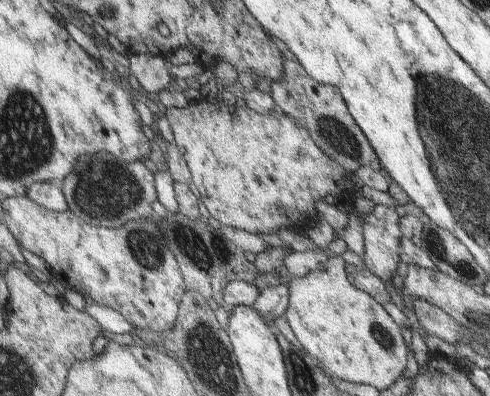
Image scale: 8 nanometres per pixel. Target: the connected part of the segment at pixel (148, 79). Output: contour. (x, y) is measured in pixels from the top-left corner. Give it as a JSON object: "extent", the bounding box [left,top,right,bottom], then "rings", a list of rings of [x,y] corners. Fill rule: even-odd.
{"extent":[127,54,172,93],"rings":[[[151,54],[127,55],[131,74],[145,93],[159,93],[172,80],[167,73],[168,63],[164,56]]]}

